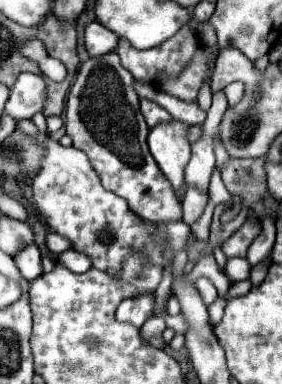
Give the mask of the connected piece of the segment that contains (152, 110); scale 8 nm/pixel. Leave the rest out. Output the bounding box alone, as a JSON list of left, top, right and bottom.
[141,99,173,129]

